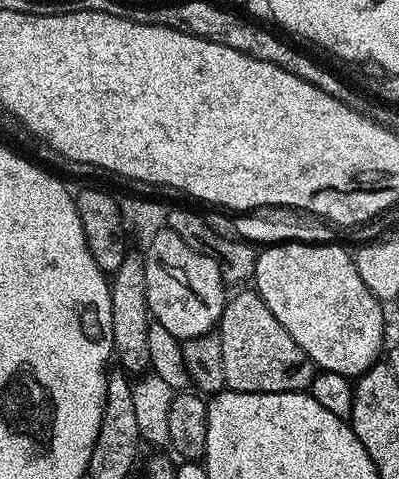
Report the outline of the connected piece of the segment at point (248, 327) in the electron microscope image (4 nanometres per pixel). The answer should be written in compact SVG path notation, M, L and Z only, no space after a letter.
M238 290L229 297L222 311L222 318L218 321L216 335L220 338L222 349L224 350L224 378L226 388L232 392L306 392L316 375L316 365L308 358L308 354L276 322L276 314L268 310L264 298L253 290Z

